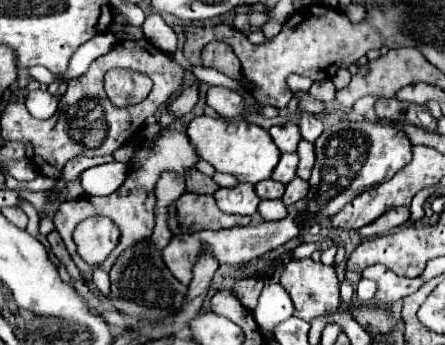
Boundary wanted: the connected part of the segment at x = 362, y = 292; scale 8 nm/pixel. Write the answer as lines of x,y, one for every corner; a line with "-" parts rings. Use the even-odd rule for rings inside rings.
361,279
361,281
357,283
357,299
359,299
359,301
363,301
363,303
369,303
369,301
373,299
375,291
377,291
377,285
375,285
373,281

